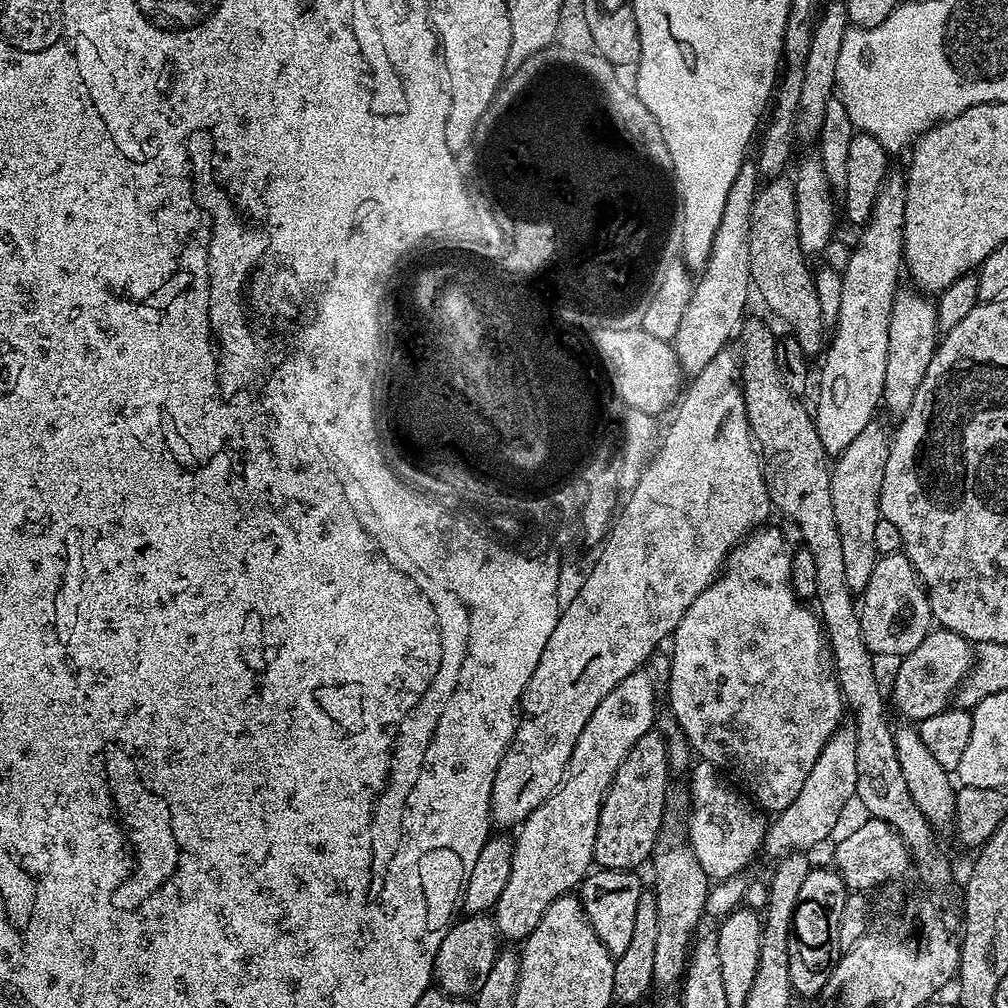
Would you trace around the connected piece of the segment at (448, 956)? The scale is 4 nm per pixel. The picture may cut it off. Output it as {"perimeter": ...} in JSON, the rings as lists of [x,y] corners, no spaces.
{"perimeter":[[[467,915],[463,919],[457,919],[449,928],[446,938],[442,938],[442,946],[438,946],[438,954],[434,958],[432,978],[435,987],[440,991],[451,996],[472,998],[482,986],[482,982],[486,982],[490,966],[494,966],[494,958],[498,951],[498,933],[496,921],[491,915]]]}

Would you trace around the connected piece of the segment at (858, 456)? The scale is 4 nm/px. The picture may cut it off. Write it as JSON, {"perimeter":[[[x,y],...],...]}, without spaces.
{"perimeter":[[[879,422],[866,426],[846,450],[842,450],[835,457],[830,471],[830,502],[834,502],[834,522],[838,522],[838,534],[842,538],[842,563],[846,566],[846,582],[849,590],[854,594],[863,593],[866,582],[870,582],[870,574],[874,574],[874,566],[878,553],[874,546],[874,529],[882,519],[880,514],[880,495],[882,494],[882,478],[886,474],[886,458],[888,457],[889,433],[884,433],[884,428]]]}

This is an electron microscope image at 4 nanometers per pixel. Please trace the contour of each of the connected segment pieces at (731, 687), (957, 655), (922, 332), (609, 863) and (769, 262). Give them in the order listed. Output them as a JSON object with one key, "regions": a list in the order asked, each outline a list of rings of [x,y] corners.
{"regions":[[[[760,526],[733,548],[728,555],[728,563],[724,565],[715,582],[682,614],[682,622],[678,622],[675,632],[670,637],[672,652],[670,651],[670,663],[668,665],[668,704],[670,715],[676,720],[676,725],[684,732],[688,739],[688,747],[701,761],[712,763],[720,772],[727,774],[765,813],[779,814],[786,810],[798,798],[798,790],[802,790],[802,782],[806,782],[806,774],[818,762],[822,754],[822,746],[836,729],[841,727],[846,709],[846,701],[841,693],[839,684],[836,683],[833,673],[830,671],[829,661],[826,659],[826,632],[822,627],[822,621],[815,611],[808,609],[805,601],[796,597],[796,591],[792,589],[790,578],[790,562],[793,549],[789,548],[786,538],[780,533],[779,527]]],[[[937,627],[897,663],[900,665],[897,666],[896,677],[892,680],[891,707],[893,704],[908,722],[934,718],[934,714],[943,712],[953,703],[957,688],[968,677],[973,659],[974,648],[967,638],[948,628]]],[[[901,287],[892,303],[890,314],[890,343],[886,345],[886,382],[884,383],[883,411],[895,418],[902,418],[926,378],[926,370],[936,353],[938,329],[936,327],[936,305],[923,291],[915,287]]],[[[653,730],[638,742],[622,758],[622,766],[614,774],[614,782],[608,788],[606,798],[602,802],[602,810],[598,814],[598,834],[594,838],[594,860],[600,868],[618,868],[621,870],[639,869],[639,864],[649,859],[656,846],[656,839],[660,837],[660,829],[666,824],[664,803],[668,800],[668,746],[659,731]]],[[[787,175],[773,176],[756,193],[753,200],[753,212],[750,214],[750,276],[755,291],[760,291],[768,308],[780,320],[788,323],[790,335],[802,346],[805,356],[819,357],[826,344],[826,325],[822,318],[822,306],[818,302],[816,281],[813,269],[808,269],[806,253],[798,238],[796,221],[796,185]]]]}

